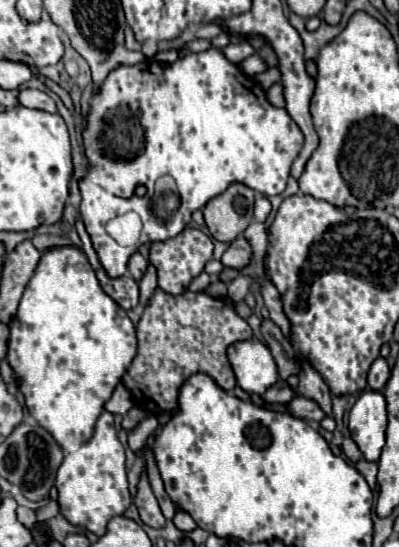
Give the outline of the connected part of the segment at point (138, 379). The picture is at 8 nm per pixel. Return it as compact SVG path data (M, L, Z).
M157 288L137 324L139 352L127 368L123 384L131 392L135 406L151 414L177 412L179 388L197 372L211 376L219 388L231 392L235 376L227 360L227 346L251 336L249 324L235 312L231 302L211 298L207 292L185 290L179 296L171 296Z

